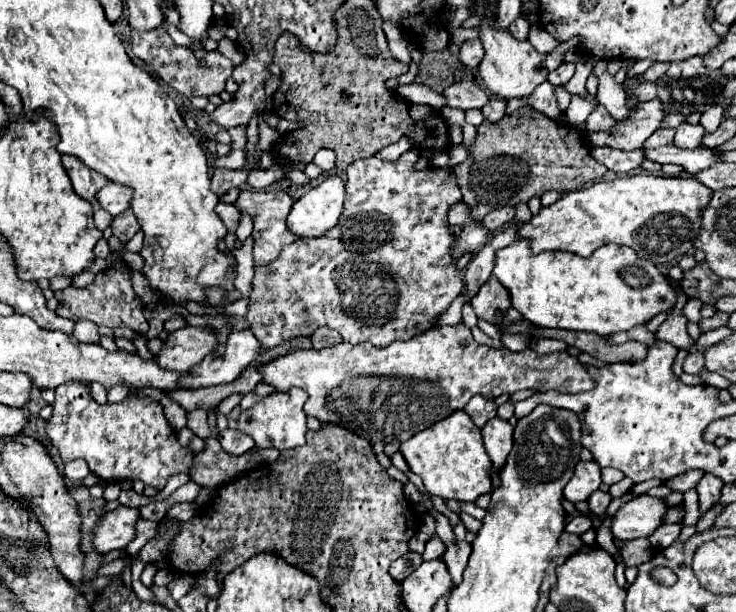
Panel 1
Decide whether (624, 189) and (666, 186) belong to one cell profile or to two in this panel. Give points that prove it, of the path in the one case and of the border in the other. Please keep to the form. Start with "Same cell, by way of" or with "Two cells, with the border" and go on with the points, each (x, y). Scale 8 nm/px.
Same cell, by way of (645, 183)

